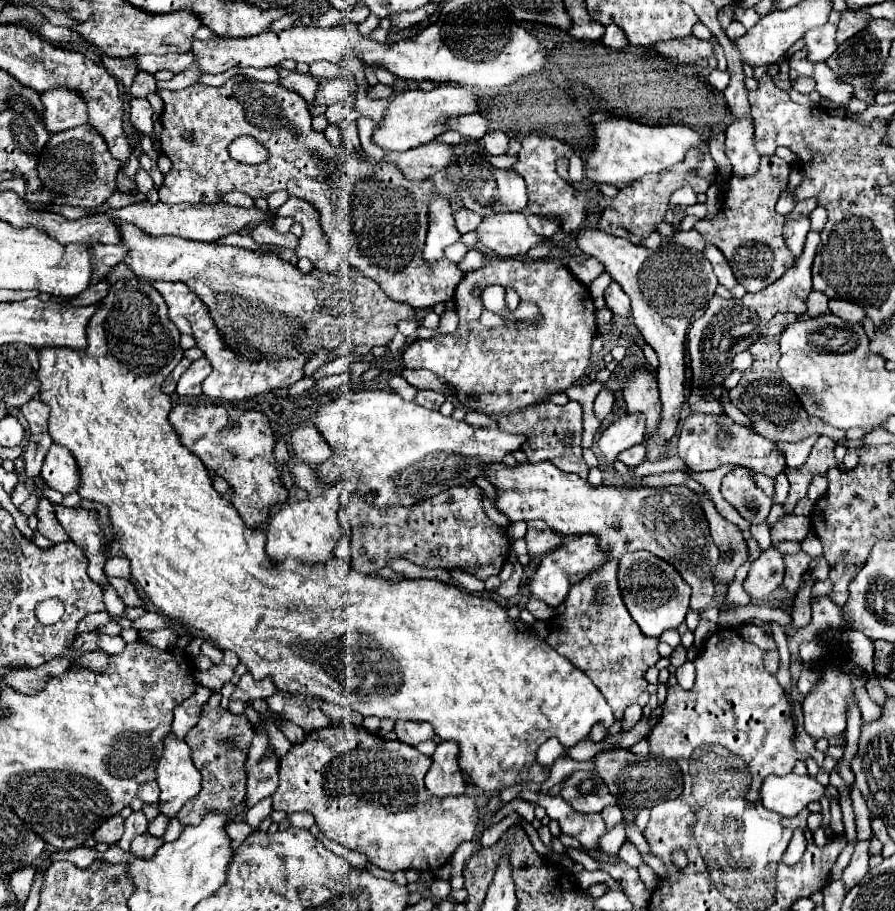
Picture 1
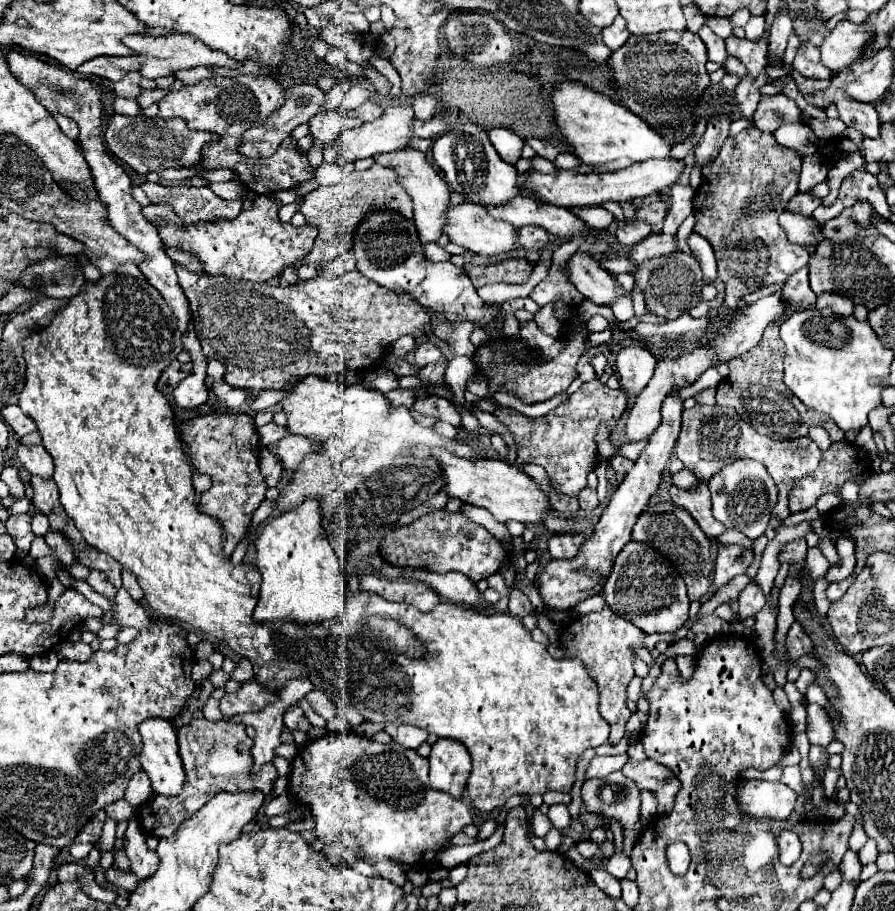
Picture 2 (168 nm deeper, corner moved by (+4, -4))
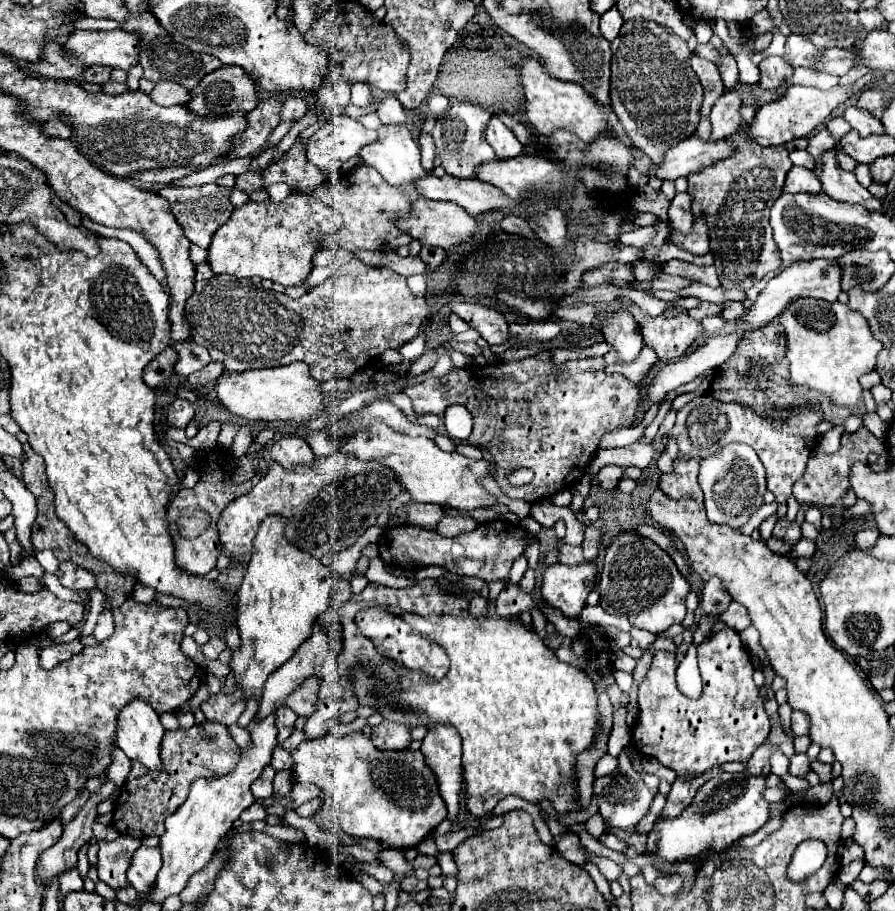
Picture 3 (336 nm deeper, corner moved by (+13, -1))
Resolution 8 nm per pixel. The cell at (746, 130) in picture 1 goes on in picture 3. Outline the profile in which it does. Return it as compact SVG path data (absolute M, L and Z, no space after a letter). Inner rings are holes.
M699 20L694 28L698 43L706 44L713 35L710 23L706 20Z

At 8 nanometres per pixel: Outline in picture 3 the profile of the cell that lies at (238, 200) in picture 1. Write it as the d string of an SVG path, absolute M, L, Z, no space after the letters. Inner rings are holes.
M204 184L204 186L192 186L192 188L166 186L160 190L160 194L170 202L172 214L176 216L178 224L182 226L186 238L204 250L208 250L214 232L224 222L228 222L232 210L234 210L234 206L230 204L230 192L232 192L232 188L224 188L218 184Z

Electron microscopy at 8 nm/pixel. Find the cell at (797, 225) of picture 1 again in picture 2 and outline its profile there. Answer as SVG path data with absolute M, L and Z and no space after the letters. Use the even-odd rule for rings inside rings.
M799 193L787 205L787 211L799 211L799 215L811 215L821 205L821 199L815 199L811 193Z

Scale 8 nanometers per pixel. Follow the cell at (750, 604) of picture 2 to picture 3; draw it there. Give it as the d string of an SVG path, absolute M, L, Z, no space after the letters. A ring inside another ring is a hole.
M730 602L728 610L720 616L720 620L722 620L728 628L732 628L732 630L736 630L736 632L742 632L742 630L746 630L746 628L750 626L750 616L748 616L746 608L740 606L740 604L736 604L736 602Z

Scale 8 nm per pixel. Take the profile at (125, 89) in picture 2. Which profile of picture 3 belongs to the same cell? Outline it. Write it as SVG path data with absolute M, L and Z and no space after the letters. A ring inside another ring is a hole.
M90 66L84 70L84 80L86 82L96 82L96 84L104 84L110 80L110 68L104 66Z

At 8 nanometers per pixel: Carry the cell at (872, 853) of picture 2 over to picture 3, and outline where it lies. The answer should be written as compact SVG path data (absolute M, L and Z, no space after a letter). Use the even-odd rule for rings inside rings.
M856 860L856 862L848 864L848 866L842 866L838 878L842 880L844 886L850 886L854 880L858 880L858 874L860 874L862 868L864 868L864 862L862 862L862 860Z

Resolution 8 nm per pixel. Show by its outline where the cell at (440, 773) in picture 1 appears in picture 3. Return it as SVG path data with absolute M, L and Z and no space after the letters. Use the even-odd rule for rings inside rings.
M430 724L428 734L422 740L422 754L428 760L428 766L432 766L440 794L448 806L448 820L456 820L460 816L460 782L462 782L462 740L456 728L450 724Z

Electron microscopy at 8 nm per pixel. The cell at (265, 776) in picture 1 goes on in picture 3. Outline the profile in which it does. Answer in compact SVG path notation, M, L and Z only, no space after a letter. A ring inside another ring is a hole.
M318 622L312 624L312 636L296 650L296 654L278 668L264 684L262 700L258 714L264 718L270 712L274 712L278 706L282 706L288 698L288 694L304 682L308 676L314 674L314 668L322 664L324 656L328 654L328 640Z

